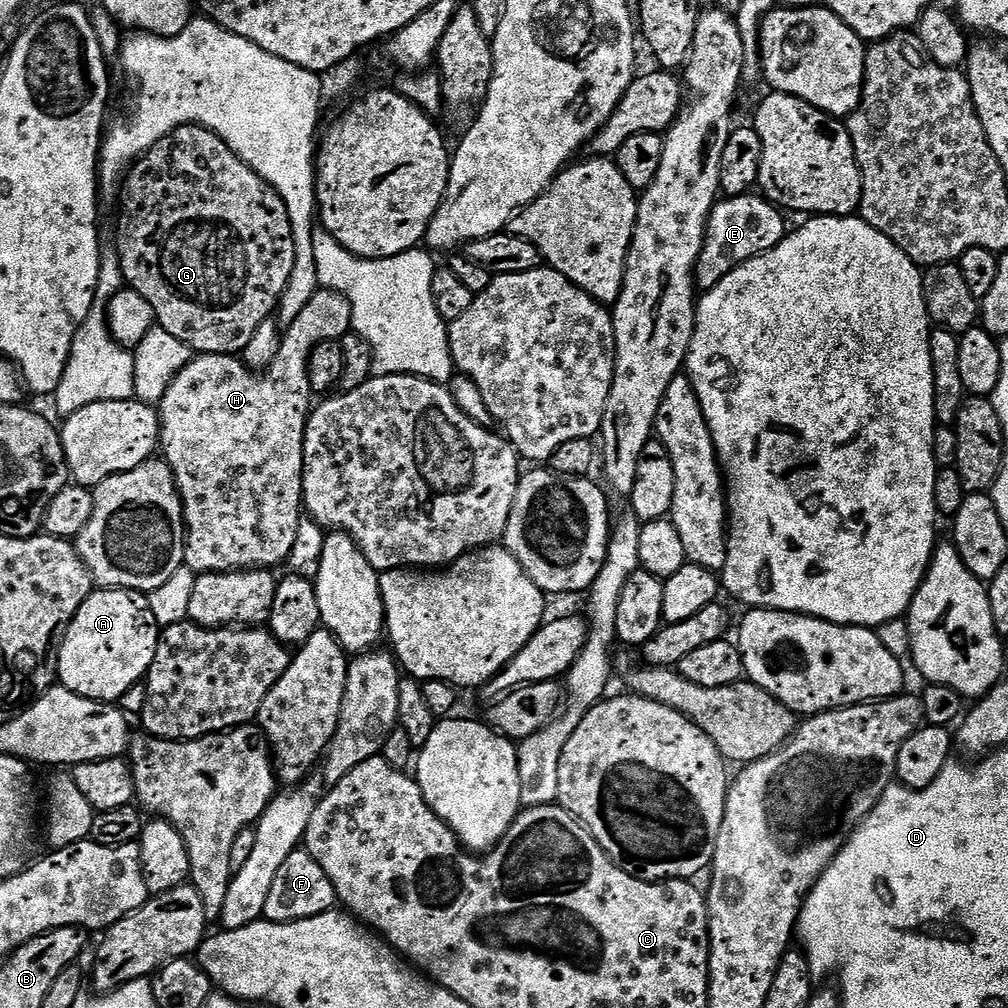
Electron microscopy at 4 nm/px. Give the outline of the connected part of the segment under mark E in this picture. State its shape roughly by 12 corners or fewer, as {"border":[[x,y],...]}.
{"border":[[763,195],[717,199],[696,263],[709,292],[784,241],[785,213]]}

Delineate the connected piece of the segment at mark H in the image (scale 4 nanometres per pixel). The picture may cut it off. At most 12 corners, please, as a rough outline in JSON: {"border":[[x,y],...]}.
{"border":[[320,288],[274,362],[197,355],[158,403],[191,572],[284,564]]}

